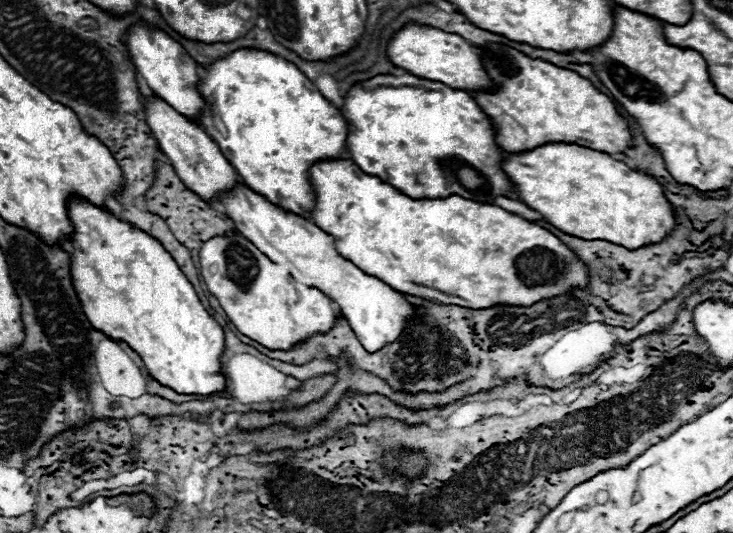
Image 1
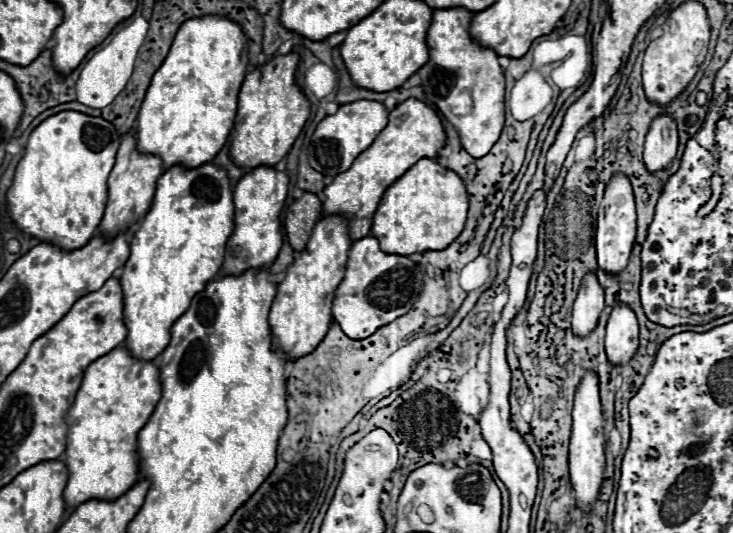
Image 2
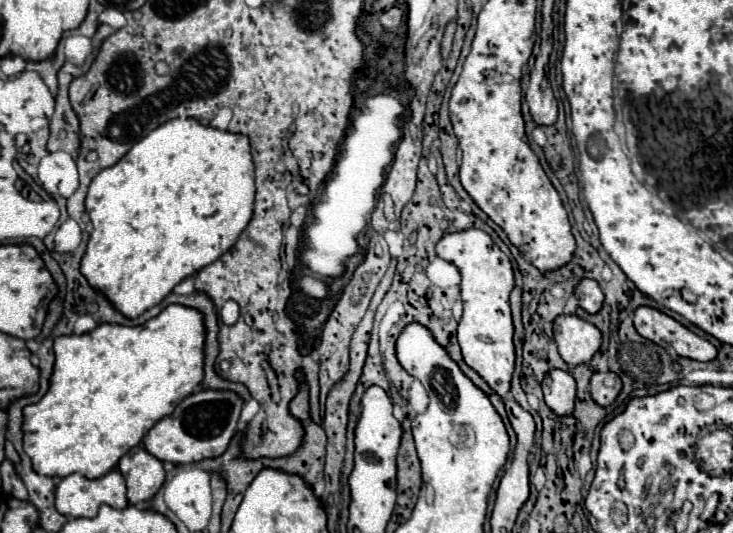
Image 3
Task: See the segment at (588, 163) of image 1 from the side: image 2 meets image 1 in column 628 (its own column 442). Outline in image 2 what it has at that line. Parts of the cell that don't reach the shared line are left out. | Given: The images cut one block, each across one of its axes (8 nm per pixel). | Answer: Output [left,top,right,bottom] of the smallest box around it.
[370,158,468,256]

